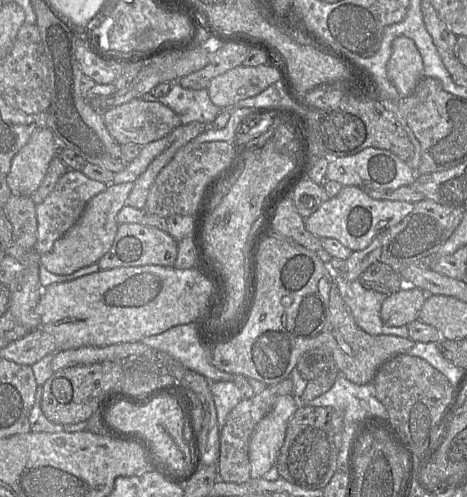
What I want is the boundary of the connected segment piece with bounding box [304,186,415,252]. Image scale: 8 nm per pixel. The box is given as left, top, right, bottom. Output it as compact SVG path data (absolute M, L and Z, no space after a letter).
M343 186L336 196L323 202L313 214L304 219L304 226L318 238L334 238L355 252L365 249L380 232L401 222L413 211L414 204L372 199L360 187Z

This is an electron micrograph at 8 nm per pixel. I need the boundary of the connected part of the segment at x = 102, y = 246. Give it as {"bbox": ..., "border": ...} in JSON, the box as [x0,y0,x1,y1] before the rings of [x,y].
{"bbox":[40,182,132,275],"border":[[[132,182],[106,184],[108,187],[94,196],[86,205],[78,221],[58,240],[52,249],[41,255],[40,263],[56,275],[70,275],[83,267],[97,263],[112,247],[119,224],[116,216],[125,206]]]}

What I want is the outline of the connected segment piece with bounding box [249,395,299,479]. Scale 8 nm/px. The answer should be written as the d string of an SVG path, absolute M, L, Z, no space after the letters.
M292 395L280 396L254 428L249 442L251 479L261 478L275 465L288 422L298 408L298 399Z

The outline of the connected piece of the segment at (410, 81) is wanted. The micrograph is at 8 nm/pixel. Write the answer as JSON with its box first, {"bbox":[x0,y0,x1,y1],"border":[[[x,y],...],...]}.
{"bbox":[387,37,424,97],"border":[[[397,37],[392,43],[392,54],[387,63],[387,76],[401,97],[407,97],[424,78],[424,64],[415,42]]]}

